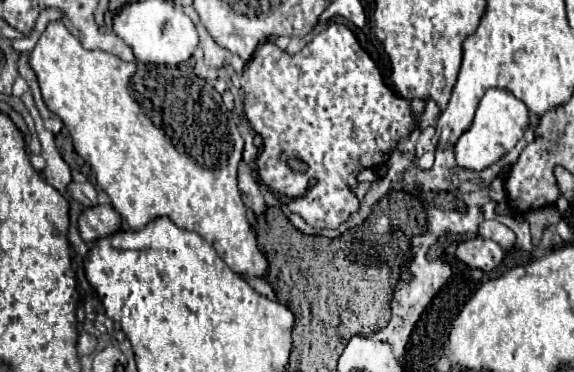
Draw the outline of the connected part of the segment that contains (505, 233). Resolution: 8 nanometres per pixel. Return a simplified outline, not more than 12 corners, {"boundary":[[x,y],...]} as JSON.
{"boundary":[[484,220],[478,236],[510,250],[514,232],[496,220]]}

